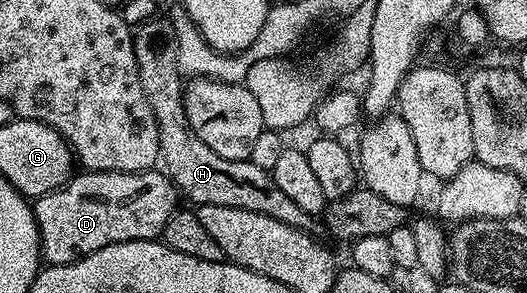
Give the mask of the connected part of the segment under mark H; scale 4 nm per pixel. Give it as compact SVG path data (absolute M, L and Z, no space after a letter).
M161 18L149 19L133 31L133 48L139 69L139 85L143 85L143 93L147 93L147 101L151 101L151 109L155 113L155 119L159 125L160 162L163 167L165 163L164 170L172 179L174 187L184 198L186 195L193 202L190 204L193 205L206 203L207 205L223 205L231 209L247 209L255 213L263 213L267 217L275 217L275 221L283 221L283 225L298 227L300 231L316 232L317 223L319 227L318 216L307 213L307 209L299 209L299 205L295 205L295 201L291 201L291 197L287 197L287 193L283 193L283 189L279 189L279 185L275 185L272 171L259 169L259 165L250 163L248 159L227 161L223 157L219 157L219 153L215 153L215 149L211 149L208 145L203 145L203 141L199 141L199 137L193 132L187 121L185 112L186 84L183 82L183 76L179 69L179 37L175 37L172 18Z

